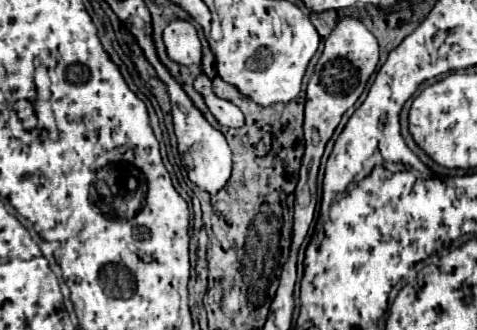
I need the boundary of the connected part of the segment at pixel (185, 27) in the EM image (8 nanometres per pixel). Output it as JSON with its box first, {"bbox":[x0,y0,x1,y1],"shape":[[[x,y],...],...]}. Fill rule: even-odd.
{"bbox":[163,19,201,65],"shape":[[[179,19],[171,21],[163,31],[163,43],[171,61],[179,65],[199,65],[201,43],[191,23]]]}

